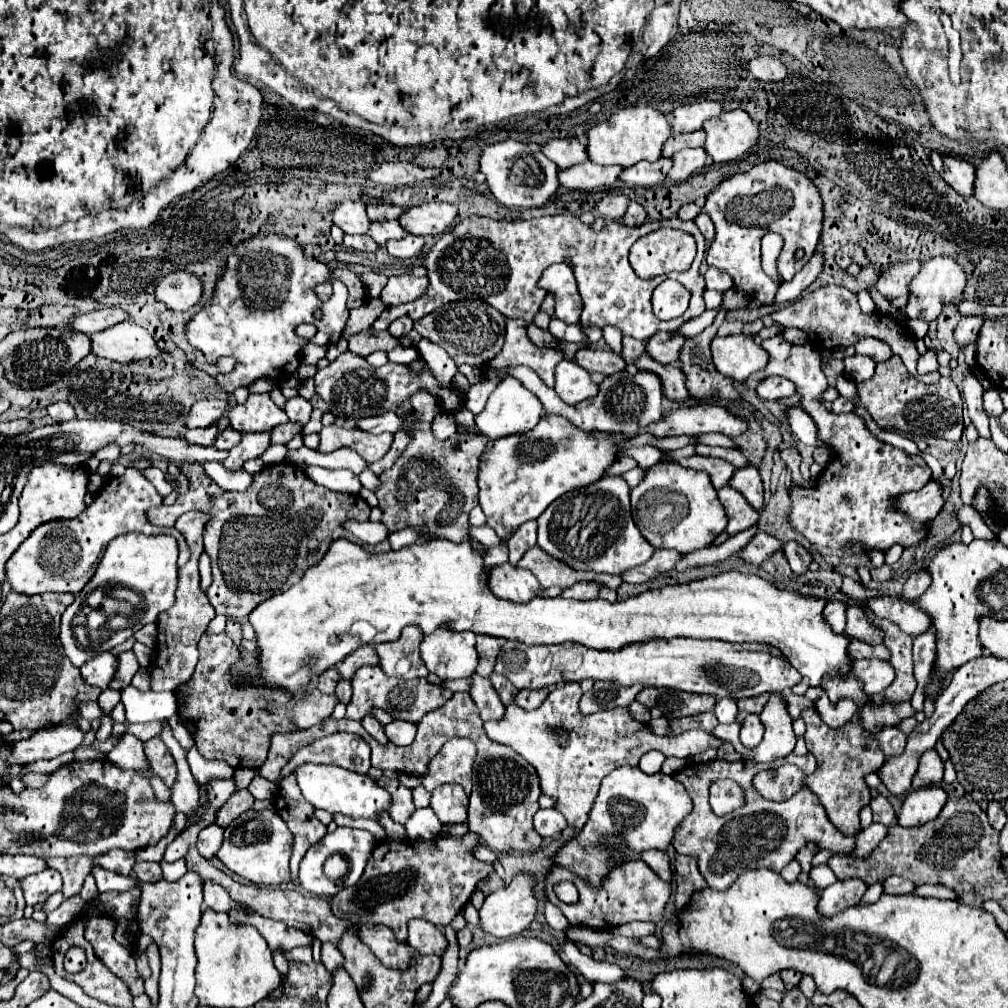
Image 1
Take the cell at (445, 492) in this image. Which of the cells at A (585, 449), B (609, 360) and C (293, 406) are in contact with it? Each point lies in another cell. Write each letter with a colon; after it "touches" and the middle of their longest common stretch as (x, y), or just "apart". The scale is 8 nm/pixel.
A: touches (477, 472)
B: apart
C: apart

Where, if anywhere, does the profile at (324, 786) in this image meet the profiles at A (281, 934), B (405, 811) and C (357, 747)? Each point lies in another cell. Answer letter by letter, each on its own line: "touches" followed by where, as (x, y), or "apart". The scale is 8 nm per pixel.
A: apart
B: touches (387, 792)
C: touches (330, 764)

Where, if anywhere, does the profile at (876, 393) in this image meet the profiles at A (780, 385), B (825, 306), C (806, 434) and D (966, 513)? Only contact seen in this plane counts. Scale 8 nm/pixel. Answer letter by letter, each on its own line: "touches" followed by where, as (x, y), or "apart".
A: apart
B: touches (912, 374)
C: apart
D: apart

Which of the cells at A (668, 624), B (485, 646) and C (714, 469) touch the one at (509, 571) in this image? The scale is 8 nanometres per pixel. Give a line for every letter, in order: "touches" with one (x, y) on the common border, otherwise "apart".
A: touches (504, 598)
B: apart
C: apart

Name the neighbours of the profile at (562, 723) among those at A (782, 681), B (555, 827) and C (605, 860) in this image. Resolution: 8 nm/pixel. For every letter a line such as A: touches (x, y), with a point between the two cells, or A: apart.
A: touches (564, 682)
B: touches (562, 814)
C: touches (599, 787)

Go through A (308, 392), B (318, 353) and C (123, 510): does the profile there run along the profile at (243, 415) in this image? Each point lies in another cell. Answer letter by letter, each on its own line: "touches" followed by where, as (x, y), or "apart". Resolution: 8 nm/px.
A: apart
B: apart
C: apart

